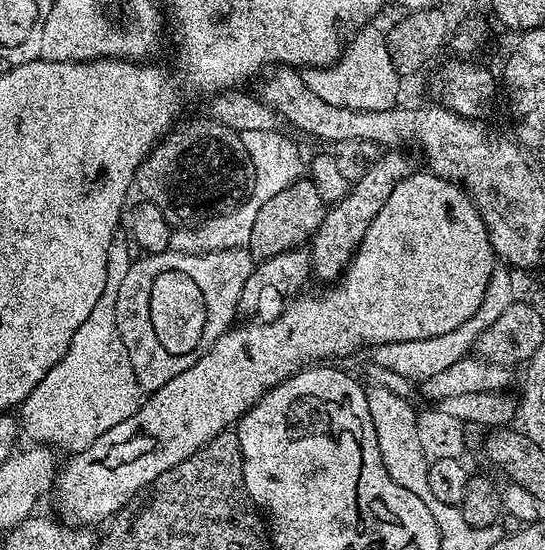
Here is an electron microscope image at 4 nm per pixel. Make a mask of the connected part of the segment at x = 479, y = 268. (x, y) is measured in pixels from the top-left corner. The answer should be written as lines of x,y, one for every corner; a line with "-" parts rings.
411,172
409,177
396,183
396,191
388,195
388,203
384,203
380,215
372,219
346,272
337,281
327,284
323,293
307,292
295,297
286,310
271,321
258,325
238,323
227,329
188,371
180,371
176,379
168,379
164,387
153,390
136,415
105,431
86,449
75,452
62,474
60,469
56,477
61,520
71,527
95,527
109,522
147,485
164,475
164,471
176,467
176,463
184,463
188,455
196,455
196,451
216,435
237,426
242,416
269,389
276,388
293,373
315,363
329,362
326,361
329,357
346,357
365,345
423,341
456,331
460,323
468,323
468,319
476,315
495,268
496,256
489,245
488,231
469,194
460,184
432,172

